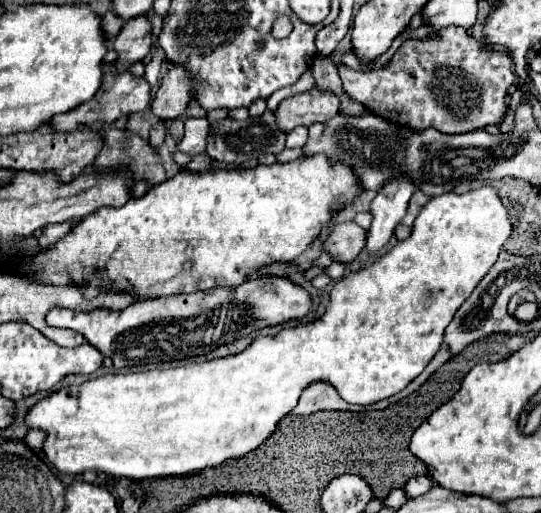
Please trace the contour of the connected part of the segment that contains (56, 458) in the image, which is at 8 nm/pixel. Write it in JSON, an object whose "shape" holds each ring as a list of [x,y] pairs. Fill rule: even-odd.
{"shape":[[[482,186],[476,190],[470,190],[466,194],[454,194],[454,192],[446,192],[440,194],[436,198],[430,198],[420,214],[416,216],[410,236],[402,242],[398,242],[390,252],[386,252],[384,256],[380,256],[372,266],[362,268],[358,272],[348,274],[346,278],[338,280],[330,292],[330,300],[326,304],[326,310],[320,318],[316,318],[314,322],[308,324],[298,324],[292,328],[284,328],[280,330],[276,336],[258,336],[252,340],[252,344],[248,348],[244,348],[238,354],[230,354],[226,358],[216,358],[216,360],[208,360],[208,362],[194,362],[194,364],[186,364],[180,368],[168,368],[168,370],[150,370],[150,372],[140,372],[140,374],[106,374],[94,380],[88,380],[80,386],[70,386],[64,388],[60,392],[54,392],[50,396],[46,396],[42,402],[38,402],[30,414],[26,416],[26,424],[36,430],[42,428],[48,432],[48,440],[44,444],[44,454],[48,456],[48,460],[66,474],[82,474],[86,470],[94,470],[94,472],[106,472],[112,474],[116,478],[130,478],[130,480],[144,480],[144,478],[164,478],[164,476],[186,476],[186,474],[196,474],[204,468],[214,468],[224,464],[226,460],[234,460],[234,458],[242,458],[244,454],[256,450],[266,438],[270,438],[270,434],[276,430],[278,422],[292,410],[292,406],[298,404],[298,398],[302,394],[302,390],[314,382],[328,382],[336,388],[336,392],[340,394],[342,400],[346,400],[348,404],[360,404],[360,406],[368,406],[368,404],[376,404],[380,400],[386,400],[398,392],[402,392],[416,376],[422,374],[422,370],[430,364],[430,360],[436,356],[440,344],[442,344],[442,336],[446,326],[452,322],[456,310],[466,302],[466,298],[472,294],[472,290],[478,286],[478,282],[488,274],[488,270],[494,266],[504,242],[508,240],[512,232],[512,224],[508,220],[508,210],[502,204],[498,192],[492,186]]]}

